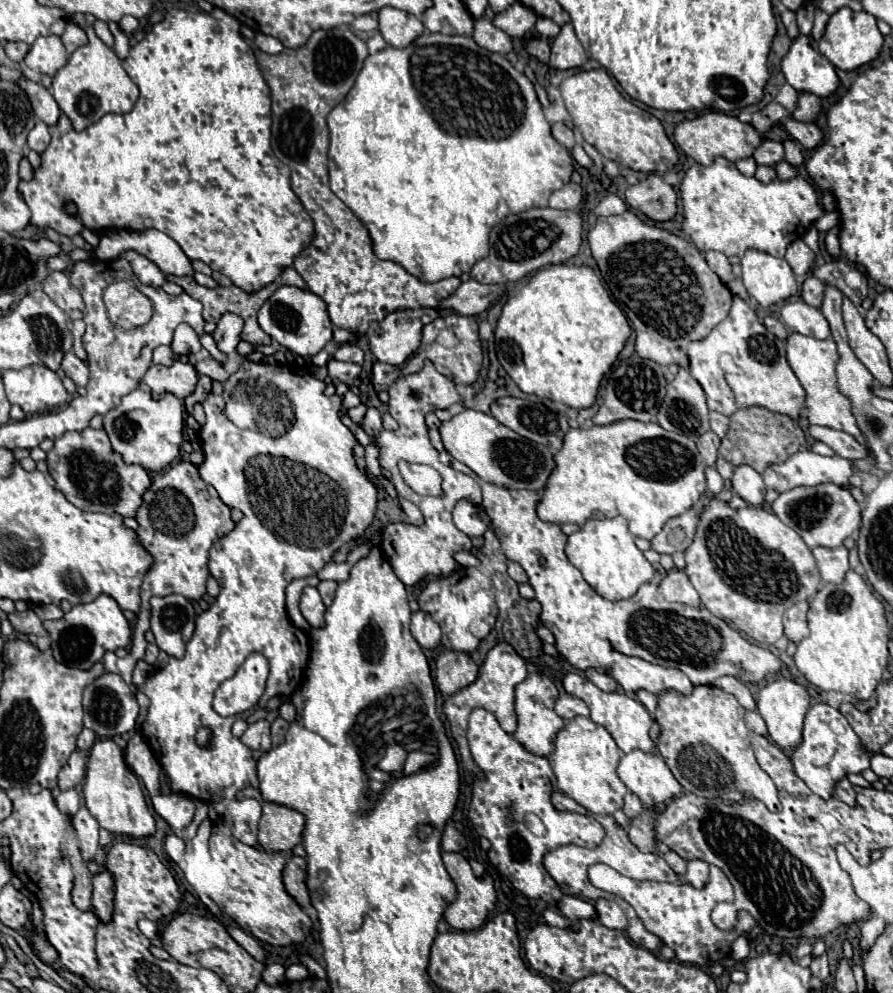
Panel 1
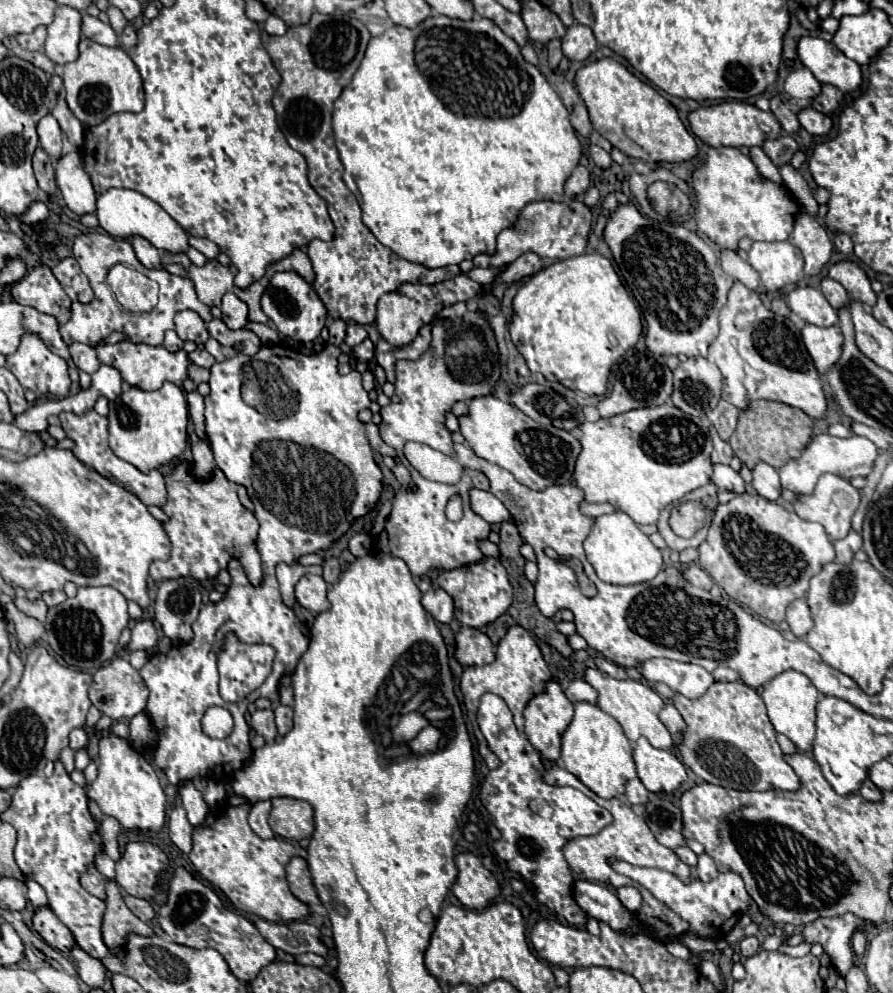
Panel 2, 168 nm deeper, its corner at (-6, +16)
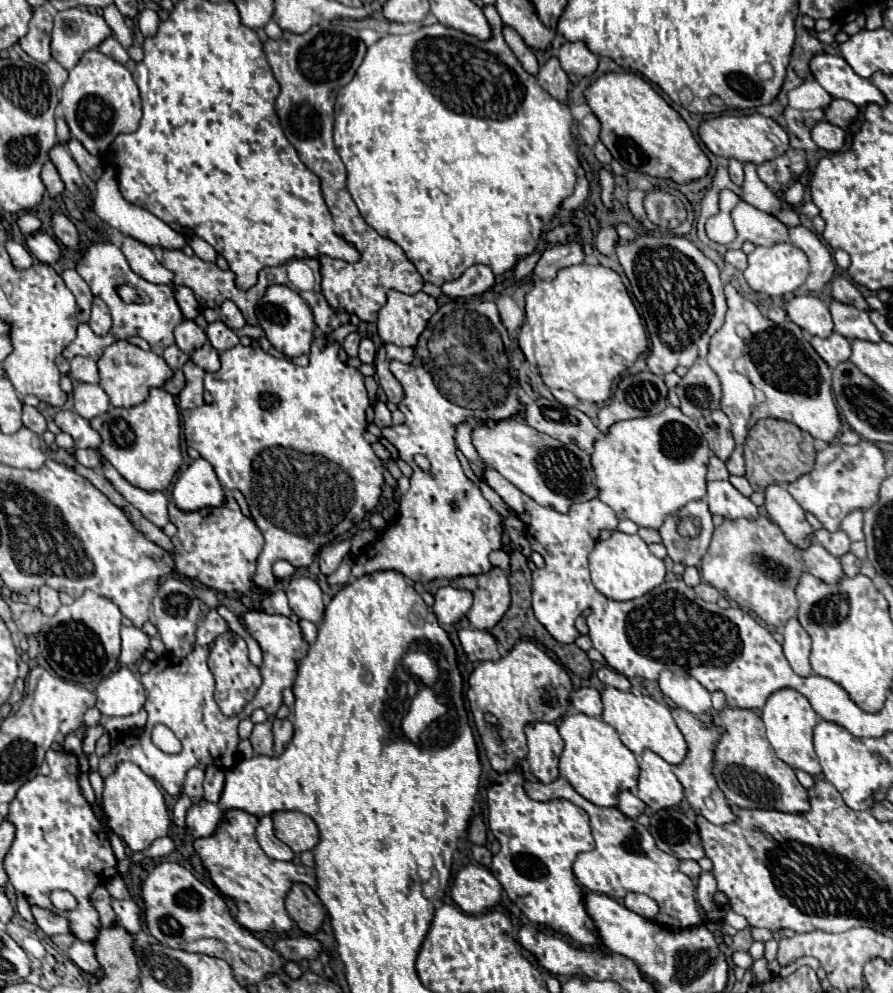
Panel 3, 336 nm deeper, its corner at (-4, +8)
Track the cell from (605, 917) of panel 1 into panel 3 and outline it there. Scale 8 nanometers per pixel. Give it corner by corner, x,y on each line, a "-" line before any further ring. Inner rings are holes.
627,894
625,898
623,898
623,904
631,910
631,912
635,912
635,914
639,914
639,916
645,916
645,918
655,918
655,914
657,914
657,904
649,898
649,896
645,896
645,894

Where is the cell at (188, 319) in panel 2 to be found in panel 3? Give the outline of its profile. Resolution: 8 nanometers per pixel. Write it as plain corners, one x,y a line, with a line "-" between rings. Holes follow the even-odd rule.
185,320
175,328
175,342
185,354
191,354
207,342
207,336
193,320

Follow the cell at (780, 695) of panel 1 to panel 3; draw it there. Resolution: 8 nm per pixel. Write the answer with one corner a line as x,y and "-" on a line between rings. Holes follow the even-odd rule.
781,688
769,696
761,710
761,718
767,728
767,740
775,748
775,754
787,762
791,768
801,768
811,776
821,772
817,754
813,750
813,728
819,720
817,712
811,708
809,700
801,696
801,692
793,692
793,688

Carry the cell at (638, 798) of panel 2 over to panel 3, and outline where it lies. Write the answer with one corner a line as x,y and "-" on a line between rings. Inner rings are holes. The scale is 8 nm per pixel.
625,790
619,794
619,810
629,818
637,818
645,810
645,802
637,798
631,790

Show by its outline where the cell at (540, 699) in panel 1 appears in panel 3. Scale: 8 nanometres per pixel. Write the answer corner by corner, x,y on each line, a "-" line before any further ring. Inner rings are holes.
531,722
525,726
527,734
527,762
531,772
537,776
541,782
553,782
559,776
557,764
559,764
559,754
563,752
563,740
557,732
555,724
549,722

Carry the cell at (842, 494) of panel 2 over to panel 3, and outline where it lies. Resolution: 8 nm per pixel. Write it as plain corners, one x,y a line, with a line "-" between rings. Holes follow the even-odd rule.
819,528
819,530
815,530
813,532
815,534
815,540
819,542
819,544
823,544
833,556
843,556
845,552
849,552
849,544
851,544
851,540
849,540
849,536
839,528
837,532
829,532
829,530
825,530
825,528

